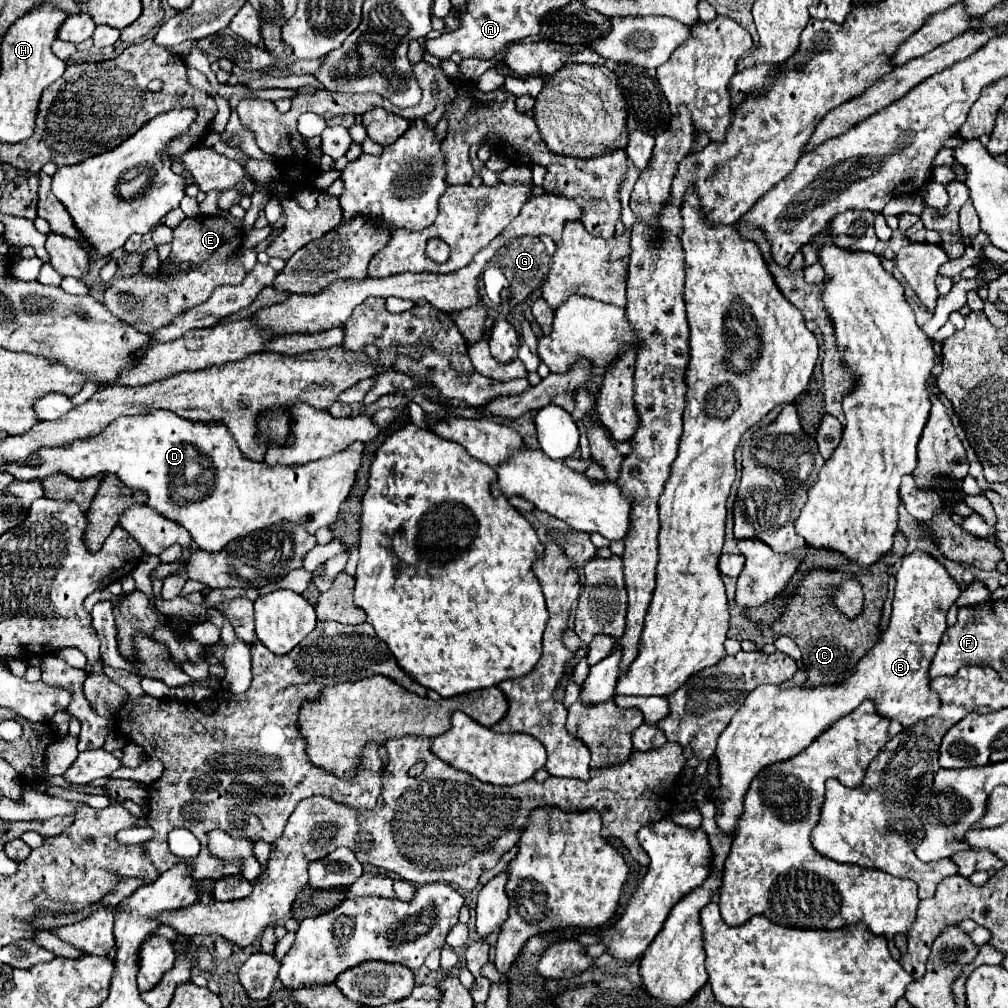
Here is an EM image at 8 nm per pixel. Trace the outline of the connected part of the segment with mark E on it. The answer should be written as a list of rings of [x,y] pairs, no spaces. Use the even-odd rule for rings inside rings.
[[[196,217],[184,219],[174,229],[172,239],[172,253],[170,259],[178,263],[190,263],[190,269],[182,269],[170,277],[156,275],[132,275],[112,281],[112,285],[104,291],[104,305],[106,309],[122,319],[124,323],[132,325],[140,333],[152,333],[158,327],[168,325],[180,311],[186,311],[194,305],[208,301],[212,291],[220,285],[238,285],[244,279],[244,269],[232,261],[234,251],[242,245],[242,231],[232,227],[226,219],[218,217]]]

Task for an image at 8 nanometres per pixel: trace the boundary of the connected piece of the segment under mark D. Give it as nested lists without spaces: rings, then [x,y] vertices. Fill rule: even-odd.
[[[156,409],[144,415],[128,415],[112,421],[100,435],[90,439],[78,439],[68,447],[58,449],[42,449],[38,457],[32,457],[30,467],[14,465],[8,471],[16,479],[34,481],[52,473],[66,473],[74,479],[94,477],[98,473],[116,473],[124,485],[130,489],[140,489],[148,493],[148,505],[158,509],[164,517],[178,521],[186,527],[194,539],[194,543],[204,551],[220,551],[228,541],[236,537],[244,537],[254,529],[270,527],[278,521],[294,521],[302,523],[310,533],[316,533],[320,527],[332,525],[338,517],[340,503],[348,497],[354,475],[362,461],[362,443],[352,443],[344,451],[336,455],[318,459],[314,463],[306,463],[300,467],[268,467],[264,461],[244,459],[240,455],[240,447],[232,443],[232,433],[224,423],[196,423],[190,419],[180,419],[172,415],[172,411]],[[198,447],[208,447],[208,455],[200,453]]]

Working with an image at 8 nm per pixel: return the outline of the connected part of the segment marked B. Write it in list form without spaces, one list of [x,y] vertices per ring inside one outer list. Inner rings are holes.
[[[912,551],[902,559],[896,571],[894,611],[888,629],[880,635],[880,643],[860,659],[860,667],[852,671],[844,683],[832,687],[780,687],[760,685],[736,711],[724,733],[718,737],[716,759],[720,761],[720,795],[716,799],[716,821],[722,831],[732,833],[742,815],[744,795],[756,773],[776,761],[786,761],[804,751],[822,731],[840,717],[852,713],[862,701],[870,699],[876,711],[886,719],[896,719],[904,727],[928,719],[938,713],[940,699],[928,687],[928,667],[946,631],[946,613],[960,597],[962,587],[948,575],[932,555]]]

